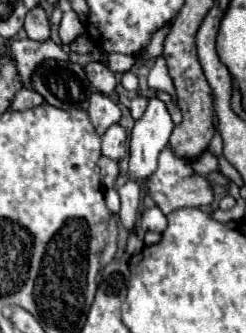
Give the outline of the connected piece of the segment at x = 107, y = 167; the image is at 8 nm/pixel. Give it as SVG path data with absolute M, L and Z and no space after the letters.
M101 156L99 160L99 168L101 168L101 180L103 180L103 186L107 190L115 188L115 180L119 176L119 164L107 156Z

